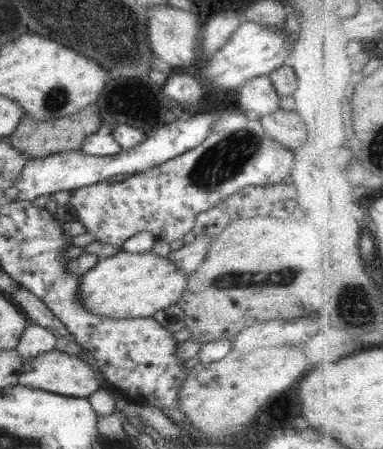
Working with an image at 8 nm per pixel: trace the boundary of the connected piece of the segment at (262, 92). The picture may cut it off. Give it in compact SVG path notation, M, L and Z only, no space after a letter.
M262 75L239 86L237 101L245 113L259 117L279 110L279 98L269 76Z

